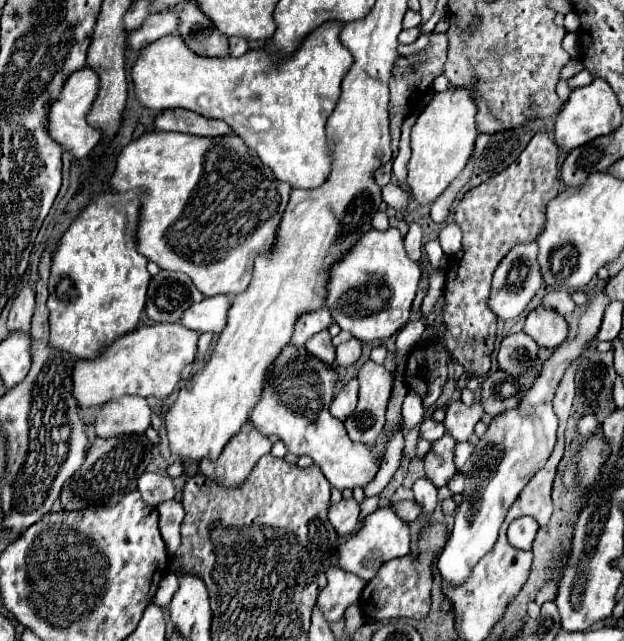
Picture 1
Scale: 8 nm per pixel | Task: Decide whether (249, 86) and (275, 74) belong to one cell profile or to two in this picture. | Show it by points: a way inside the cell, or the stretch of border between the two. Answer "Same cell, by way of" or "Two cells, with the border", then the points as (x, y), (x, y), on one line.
Same cell, by way of (262, 83)

